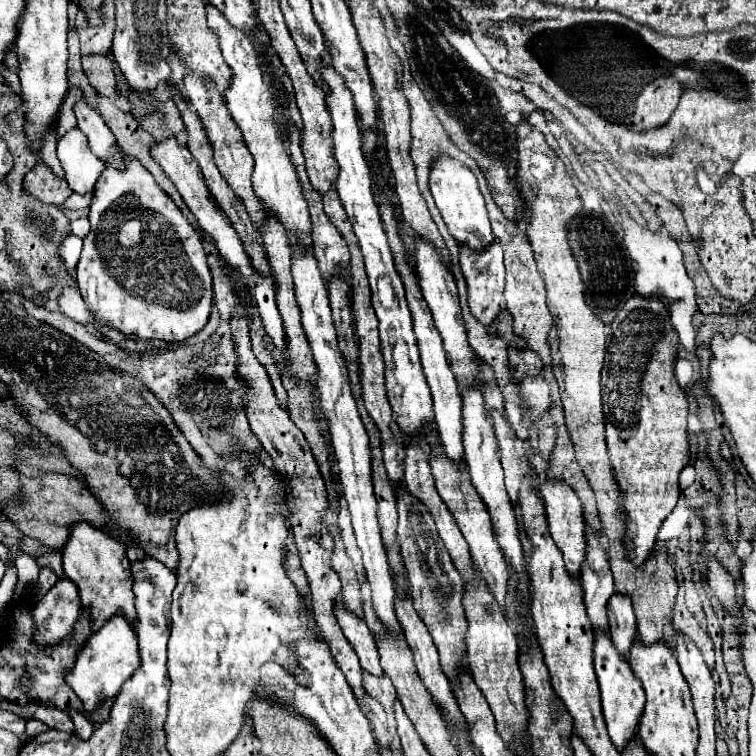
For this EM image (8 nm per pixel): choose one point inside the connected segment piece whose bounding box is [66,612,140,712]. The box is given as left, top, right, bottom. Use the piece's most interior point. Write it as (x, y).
(110, 657)

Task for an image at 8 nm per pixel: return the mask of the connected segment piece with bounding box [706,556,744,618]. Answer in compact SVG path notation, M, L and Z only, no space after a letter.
M708 556L708 574L706 574L708 586L712 588L712 592L720 598L720 602L724 604L724 608L728 608L730 614L734 616L742 616L742 608L736 606L734 602L734 578L718 564L718 560L714 556Z

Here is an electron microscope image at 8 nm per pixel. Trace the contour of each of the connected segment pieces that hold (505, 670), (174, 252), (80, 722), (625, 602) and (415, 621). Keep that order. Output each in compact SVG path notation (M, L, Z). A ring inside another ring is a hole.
M474 574L474 578L464 580L464 596L462 596L462 608L466 612L468 620L468 632L466 632L466 662L472 672L474 682L486 696L490 710L494 712L498 732L506 746L510 746L514 734L526 736L526 708L524 708L524 686L522 686L522 674L518 668L518 640L514 630L510 628L508 620L504 618L504 612L500 604L494 600L494 594L488 588L488 582L482 574Z
M124 154L124 158L124 168L114 168L106 162L104 172L94 186L88 214L92 228L84 238L84 248L76 266L76 286L90 314L124 336L166 342L188 340L204 328L212 308L212 276L206 264L204 246L198 232L188 224L170 196L154 182L140 160L130 154Z
M70 712L70 716L72 716L72 722L76 726L76 734L80 736L80 740L88 740L94 732L94 724L82 712Z
M614 592L606 604L606 612L608 612L610 634L614 638L614 644L628 658L630 642L636 638L636 618L630 598L626 594Z
M394 584L394 590L396 590L396 596L394 596L396 618L398 618L398 622L402 624L402 630L404 630L404 634L406 634L406 642L408 642L412 654L414 654L414 664L416 664L416 668L418 668L418 674L420 674L422 682L426 684L426 688L428 688L428 692L432 694L434 702L440 704L440 706L444 706L444 714L448 714L448 718L452 718L454 722L458 722L460 728L466 728L464 718L462 718L462 714L460 714L460 710L458 710L458 702L456 702L454 692L452 692L452 688L450 688L450 682L448 682L446 674L444 674L442 668L440 668L436 646L434 646L434 642L432 642L432 638L430 638L430 634L428 634L422 618L418 618L416 610L414 610L414 606L412 606L410 592L408 592L408 590L398 590L396 584Z

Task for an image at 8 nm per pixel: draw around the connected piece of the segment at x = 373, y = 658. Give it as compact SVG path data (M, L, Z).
M342 600L334 602L334 614L336 614L336 620L338 620L344 636L350 640L352 648L356 650L356 654L360 658L360 666L374 676L382 676L382 668L378 664L376 642L374 642L372 632L366 626L366 622L362 618L358 618L354 612L350 612Z

